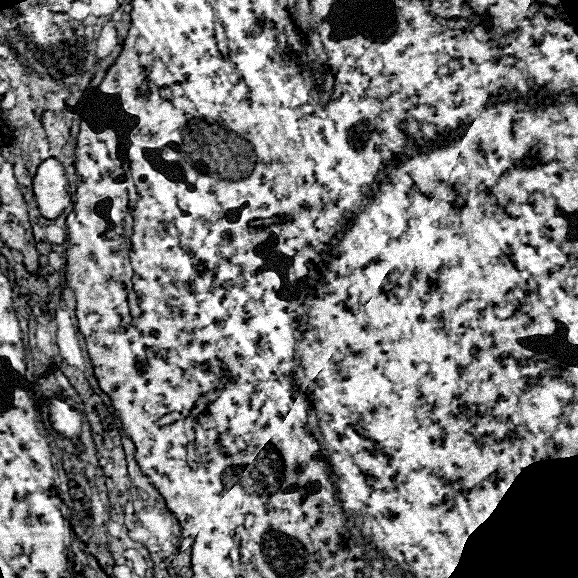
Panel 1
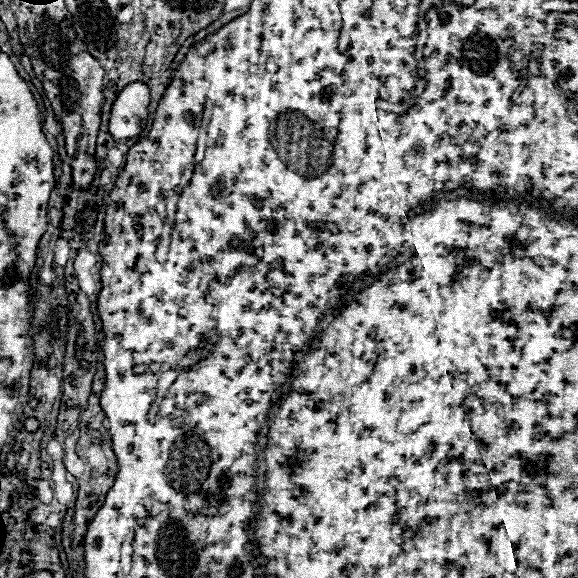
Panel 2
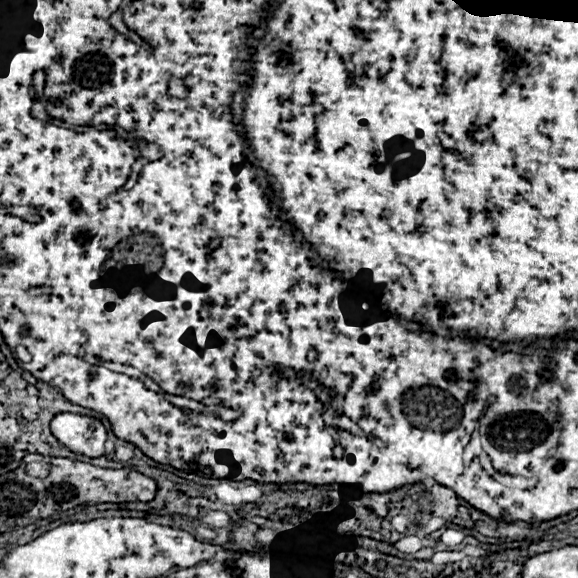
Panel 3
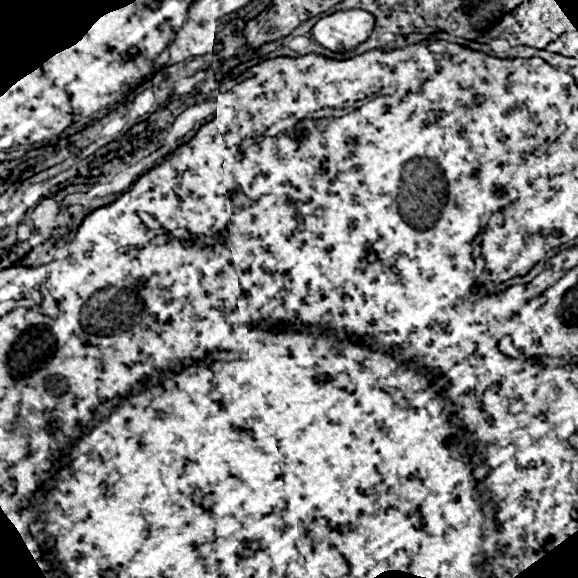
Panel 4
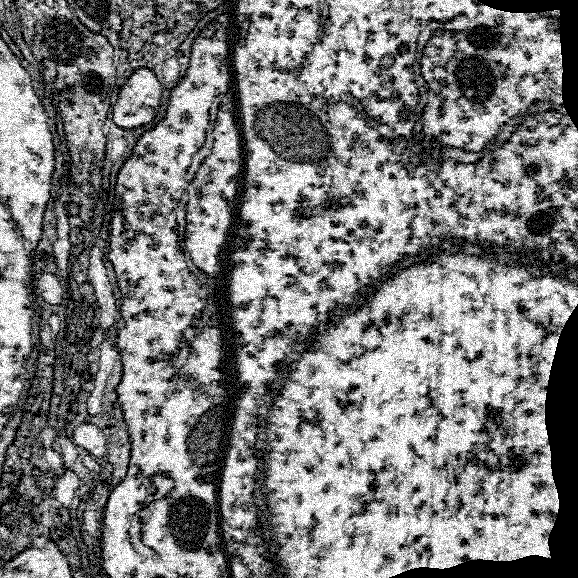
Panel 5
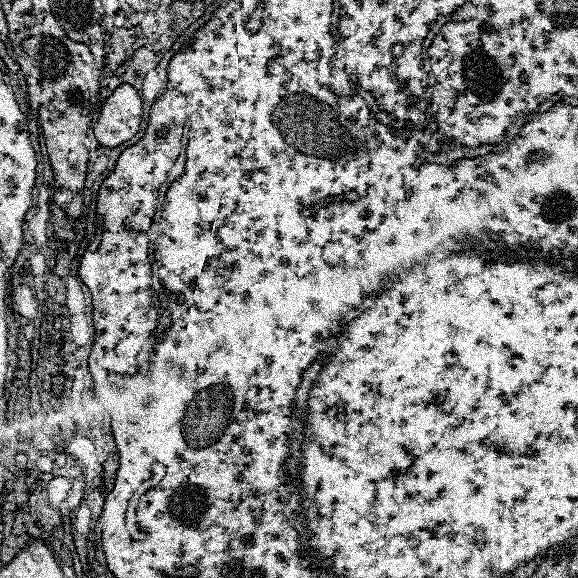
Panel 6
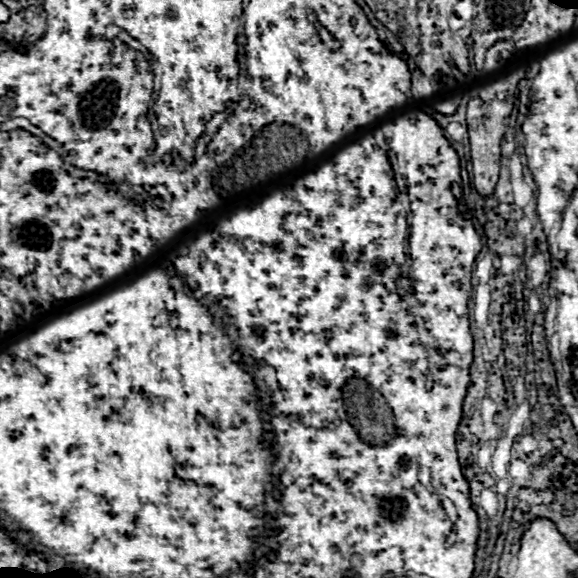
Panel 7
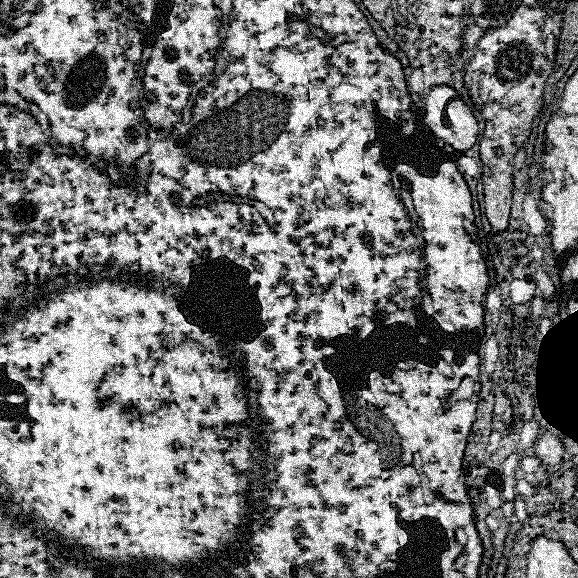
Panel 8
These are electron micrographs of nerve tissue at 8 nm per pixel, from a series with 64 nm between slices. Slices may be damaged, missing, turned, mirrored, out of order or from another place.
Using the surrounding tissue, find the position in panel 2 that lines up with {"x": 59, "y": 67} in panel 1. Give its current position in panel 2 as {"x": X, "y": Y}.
{"x": 183, "y": 1}

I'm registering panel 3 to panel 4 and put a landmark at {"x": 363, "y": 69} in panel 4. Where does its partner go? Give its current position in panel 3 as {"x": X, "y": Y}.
{"x": 94, "y": 390}

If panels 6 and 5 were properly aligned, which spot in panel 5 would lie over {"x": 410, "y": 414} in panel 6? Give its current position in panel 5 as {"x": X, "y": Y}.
{"x": 391, "y": 429}

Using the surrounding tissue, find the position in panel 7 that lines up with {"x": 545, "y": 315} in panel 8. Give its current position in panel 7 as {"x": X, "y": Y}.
{"x": 535, "y": 289}

